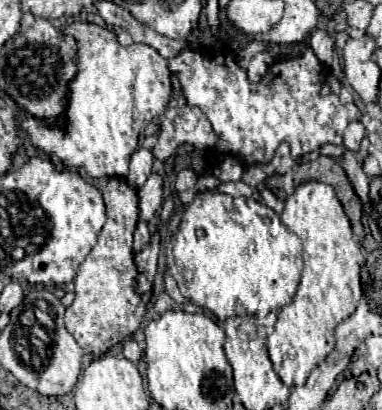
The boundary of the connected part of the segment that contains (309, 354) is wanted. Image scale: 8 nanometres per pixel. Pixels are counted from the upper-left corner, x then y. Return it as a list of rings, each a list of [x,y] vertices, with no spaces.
[[[326,183],[298,185],[286,199],[280,219],[302,241],[304,271],[294,301],[280,309],[276,329],[268,337],[268,355],[282,383],[294,387],[304,385],[310,371],[328,357],[334,349],[336,325],[356,309],[362,297],[360,263],[364,257],[334,189]]]

